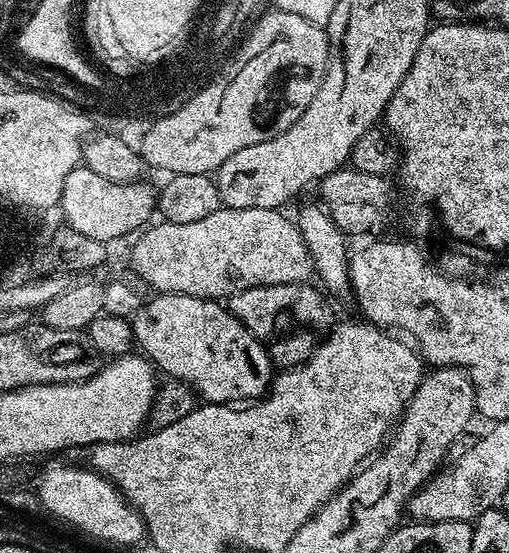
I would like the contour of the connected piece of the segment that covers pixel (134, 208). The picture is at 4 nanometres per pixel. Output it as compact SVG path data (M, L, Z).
M76 168L68 175L68 179L64 179L62 215L67 225L79 233L105 243L113 243L117 237L126 237L129 233L137 234L151 220L149 217L156 213L156 189L144 182L139 179L129 185L112 183L112 179L96 175L96 171Z

